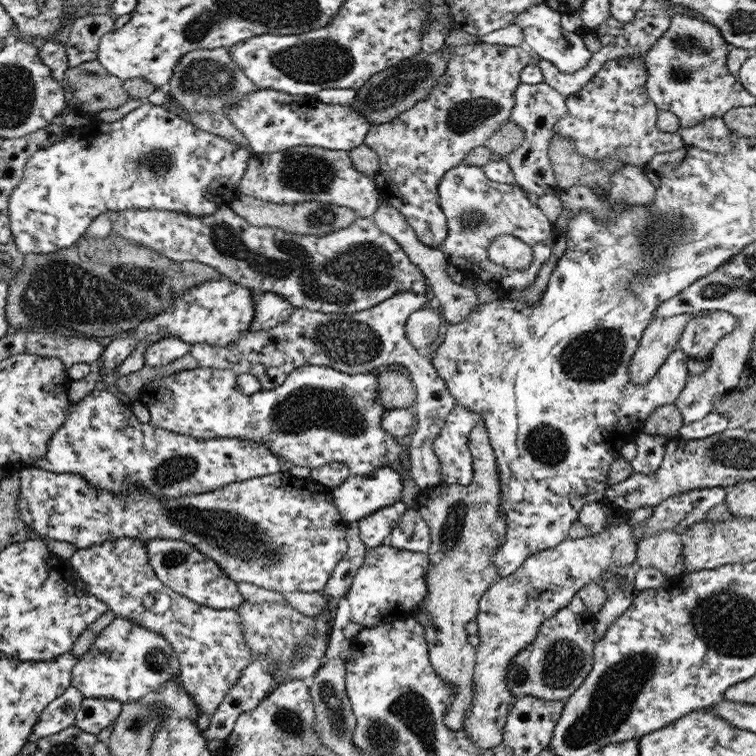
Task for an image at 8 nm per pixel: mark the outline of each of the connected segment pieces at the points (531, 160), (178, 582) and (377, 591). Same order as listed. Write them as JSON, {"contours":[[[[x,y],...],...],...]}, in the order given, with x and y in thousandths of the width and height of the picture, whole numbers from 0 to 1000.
{"contours":[[[[717,107],[708,112],[689,110],[681,122],[681,142],[675,160],[692,169],[692,187],[668,210],[683,237],[683,246],[693,247],[713,261],[739,251],[726,206],[725,192],[733,179],[733,165],[749,151],[749,128]]],[[[202,713],[193,720],[198,749],[204,759],[218,772],[220,780],[245,788],[267,802],[283,807],[315,807],[321,798],[315,770],[307,767],[276,735],[267,733],[238,714]]],[[[513,717],[488,726],[481,749],[468,761],[463,780],[456,788],[463,799],[463,820],[481,831],[550,817],[550,804],[566,786],[562,757],[569,750],[566,734],[561,730],[526,728]]]]}

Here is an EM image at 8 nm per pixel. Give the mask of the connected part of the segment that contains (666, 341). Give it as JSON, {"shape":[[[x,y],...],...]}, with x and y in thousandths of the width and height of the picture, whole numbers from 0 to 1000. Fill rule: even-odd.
{"shape":[[[896,415],[880,423],[864,423],[851,438],[844,460],[832,480],[832,499],[841,508],[856,507],[872,489],[880,487],[884,478],[894,468],[894,458],[911,429],[915,415]]]}

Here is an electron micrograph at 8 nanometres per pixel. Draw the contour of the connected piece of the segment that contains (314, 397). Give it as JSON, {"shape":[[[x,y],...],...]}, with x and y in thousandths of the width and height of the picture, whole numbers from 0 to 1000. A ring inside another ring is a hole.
{"shape":[[[398,484],[394,488],[389,488],[380,501],[364,515],[349,516],[345,515],[337,519],[336,522],[320,521],[320,517],[313,511],[313,495],[304,488],[276,488],[262,485],[254,489],[243,489],[237,493],[230,493],[224,497],[217,497],[208,503],[201,503],[194,508],[190,508],[187,530],[200,546],[200,562],[212,565],[217,569],[233,574],[245,574],[262,581],[279,581],[279,579],[323,579],[343,585],[344,587],[353,587],[356,597],[365,604],[373,608],[380,608],[392,616],[403,616],[405,619],[421,619],[429,616],[435,611],[454,611],[463,623],[466,630],[484,630],[492,627],[499,619],[505,616],[530,616],[533,614],[532,593],[524,579],[516,577],[508,565],[504,565],[504,553],[509,546],[509,541],[505,538],[497,526],[500,522],[500,501],[499,496],[493,493],[479,495],[455,495],[450,491],[442,489],[433,484]]]}

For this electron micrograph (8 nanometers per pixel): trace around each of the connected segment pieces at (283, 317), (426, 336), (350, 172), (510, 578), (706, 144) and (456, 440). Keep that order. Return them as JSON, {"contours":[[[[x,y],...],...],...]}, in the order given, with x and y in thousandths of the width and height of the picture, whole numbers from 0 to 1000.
{"contours":[[[[339,388],[336,390],[337,417],[325,442],[357,438],[361,433],[380,426],[389,409],[389,405],[368,389]]],[[[575,403],[545,414],[536,430],[536,442],[540,452],[553,460],[569,458],[581,442],[581,435],[589,431],[585,415]]],[[[388,193],[360,204],[337,202],[317,237],[316,254],[362,270],[442,269],[466,276],[476,288],[492,288],[503,261],[493,234],[474,228],[460,201],[419,193]]],[[[804,693],[802,698],[774,712],[750,713],[733,725],[714,729],[698,737],[688,751],[677,759],[657,765],[634,794],[634,811],[628,815],[632,832],[632,854],[628,857],[628,890],[626,897],[626,927],[615,944],[611,967],[635,992],[648,992],[665,983],[665,960],[684,922],[671,911],[671,884],[684,862],[694,858],[708,844],[713,828],[735,810],[754,799],[757,790],[779,770],[787,770],[804,755],[836,755],[841,751],[841,741],[847,737],[844,714],[835,702],[835,693]]],[[[956,155],[938,156],[910,169],[899,167],[896,176],[903,183],[906,192],[919,193],[947,204],[959,204],[963,198],[968,198],[971,192]]],[[[606,537],[594,545],[579,579],[571,586],[582,610],[585,638],[612,644],[622,640],[627,623],[619,577],[634,560],[638,560],[636,550],[616,540]]]]}

